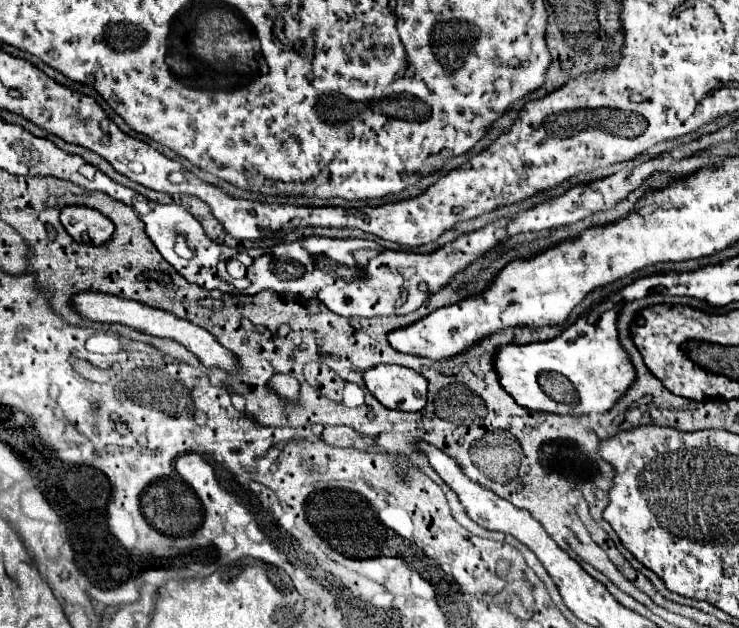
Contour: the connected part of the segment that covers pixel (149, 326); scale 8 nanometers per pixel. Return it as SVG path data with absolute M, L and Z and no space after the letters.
M120 298L120 300L108 300L108 304L100 304L100 322L106 322L106 324L124 324L124 326L130 326L134 330L140 330L140 332L146 332L146 334L152 334L152 336L176 340L178 344L182 344L184 348L188 348L194 356L198 356L198 360L206 368L220 368L226 374L236 374L240 370L238 356L234 352L230 352L228 348L224 348L208 330L204 330L204 328L200 328L200 326L196 326L196 324L192 324L188 320L182 320L178 316L172 316L172 314L168 314L164 310L140 304L136 300L132 302L128 298Z

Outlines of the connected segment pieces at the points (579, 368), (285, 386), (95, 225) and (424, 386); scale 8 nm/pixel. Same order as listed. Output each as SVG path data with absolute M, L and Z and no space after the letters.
M600 312L600 318L594 322L588 322L586 318L578 320L578 326L570 326L566 328L558 338L548 340L548 342L534 342L534 344L526 344L526 346L514 346L514 344L506 344L498 350L496 354L496 372L500 376L500 384L502 388L514 398L514 402L526 410L532 412L552 412L558 416L568 416L568 412L572 412L572 408L580 408L578 406L562 406L558 402L554 402L550 396L546 396L538 384L538 376L542 372L558 372L562 376L566 376L578 390L580 390L580 372L612 372L612 368L634 368L630 362L628 352L624 350L624 346L620 344L618 338L618 314L620 312Z
M274 374L268 382L268 388L274 390L286 404L298 404L298 394L300 394L300 384L294 376L290 374Z
M66 206L60 214L60 222L76 242L82 242L82 234L86 232L94 246L106 244L114 232L112 220L86 206Z
M380 364L364 372L366 388L386 408L418 412L428 400L428 380L404 366Z

